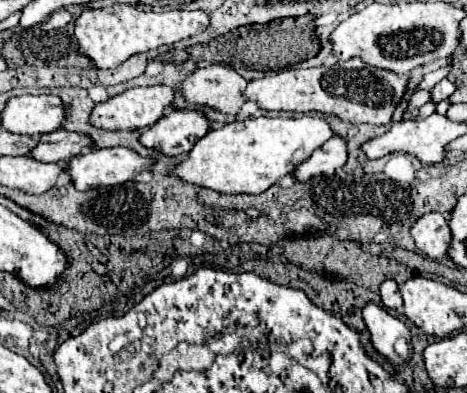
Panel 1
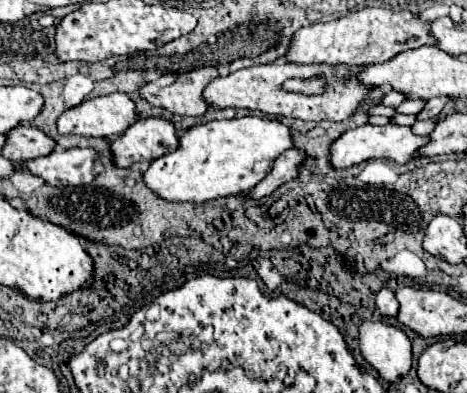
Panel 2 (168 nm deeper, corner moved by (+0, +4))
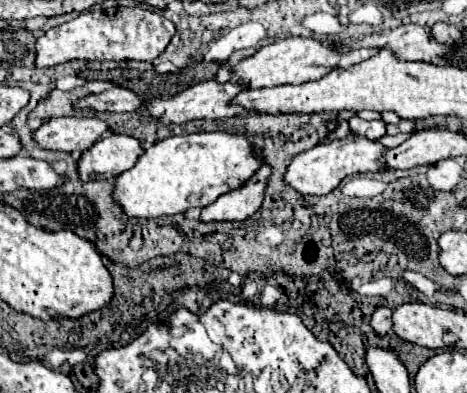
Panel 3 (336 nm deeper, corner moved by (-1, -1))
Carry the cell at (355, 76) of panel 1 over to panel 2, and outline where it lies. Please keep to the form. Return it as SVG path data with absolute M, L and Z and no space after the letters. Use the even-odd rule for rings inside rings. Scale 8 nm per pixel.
M281 59L267 63L267 65L257 65L241 71L233 71L229 75L215 77L205 89L203 89L203 99L209 107L245 107L245 109L259 109L267 115L281 115L281 117L293 117L293 119L303 119L303 121L345 121L363 101L367 93L373 89L359 89L359 85L347 85L343 81L343 73L347 69L353 69L349 65L287 65ZM315 73L323 73L327 81L327 93L321 93L319 97L303 97L303 93L287 93L279 89L283 81L291 77L313 77Z

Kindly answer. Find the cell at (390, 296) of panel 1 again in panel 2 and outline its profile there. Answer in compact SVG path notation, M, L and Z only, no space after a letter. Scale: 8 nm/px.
M381 289L381 291L377 293L375 305L377 305L377 311L379 311L383 317L395 317L395 315L397 315L397 309L399 309L399 303L395 301L393 291L389 291L389 289Z

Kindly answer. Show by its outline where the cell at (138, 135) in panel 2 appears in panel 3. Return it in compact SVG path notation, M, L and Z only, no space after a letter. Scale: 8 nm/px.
M108 134L100 138L78 160L78 172L82 180L110 180L136 164L136 158L144 154L138 138L128 134Z

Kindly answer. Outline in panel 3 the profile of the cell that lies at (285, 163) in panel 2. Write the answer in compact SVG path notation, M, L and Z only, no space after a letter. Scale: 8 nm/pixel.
M262 166L242 188L228 192L224 196L220 196L214 204L206 206L202 210L202 220L210 222L210 220L246 220L248 216L252 216L264 200L264 190L268 184L268 178L272 174L272 166Z

